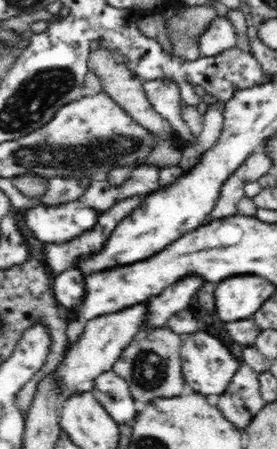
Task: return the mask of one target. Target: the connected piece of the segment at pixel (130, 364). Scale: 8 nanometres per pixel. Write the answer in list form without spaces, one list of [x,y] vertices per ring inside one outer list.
[[[169,327],[145,329],[133,336],[111,369],[119,378],[127,381],[133,399],[149,403],[155,399],[155,395],[169,397],[183,395],[183,391],[187,391],[180,358],[183,337]]]

